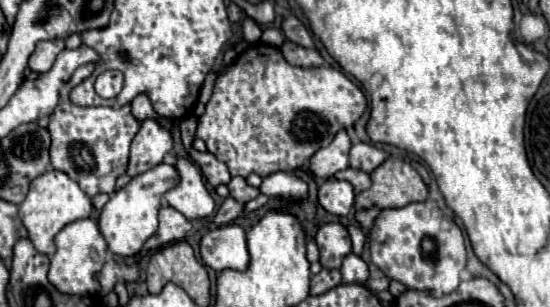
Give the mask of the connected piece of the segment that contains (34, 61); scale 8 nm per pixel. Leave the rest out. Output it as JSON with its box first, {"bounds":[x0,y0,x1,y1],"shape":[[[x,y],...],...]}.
{"bounds":[28,40,64,72],"shape":[[[48,40],[36,44],[34,54],[28,60],[28,66],[32,72],[48,72],[52,68],[56,56],[64,50],[64,40]]]}

